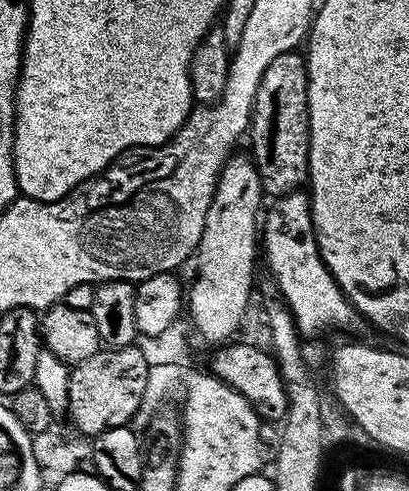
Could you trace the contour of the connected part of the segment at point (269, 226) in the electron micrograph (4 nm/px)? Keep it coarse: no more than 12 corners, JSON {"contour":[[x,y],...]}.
{"contour":[[310,196],[278,198],[261,257],[300,334],[361,318],[321,259]]}

